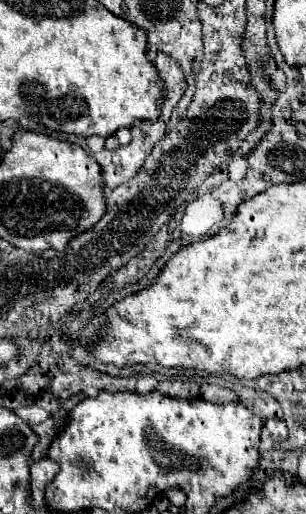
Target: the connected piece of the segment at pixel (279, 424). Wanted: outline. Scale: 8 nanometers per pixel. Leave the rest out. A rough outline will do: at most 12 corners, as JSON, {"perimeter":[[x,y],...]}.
{"perimeter":[[268,419],[266,429],[274,443],[288,437],[286,423],[282,419]]}

